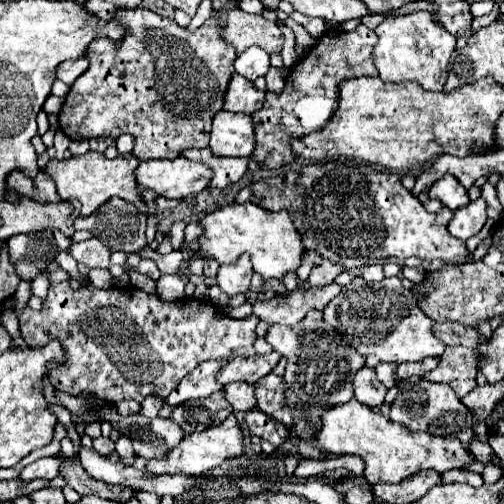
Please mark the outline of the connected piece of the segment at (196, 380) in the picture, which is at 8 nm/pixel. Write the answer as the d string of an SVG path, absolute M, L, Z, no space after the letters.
M204 361L200 363L188 377L180 381L180 385L168 395L166 403L168 405L180 405L188 399L200 399L208 397L214 391L220 391L222 385L216 381L216 373L222 367L224 361Z

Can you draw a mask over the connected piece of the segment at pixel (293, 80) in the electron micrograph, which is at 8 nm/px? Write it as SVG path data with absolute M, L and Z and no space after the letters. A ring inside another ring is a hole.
M360 25L360 31L352 33L328 29L320 39L316 39L316 43L308 47L298 63L288 71L284 89L280 93L266 91L262 109L252 115L256 125L256 149L250 159L268 169L278 169L290 163L296 155L290 149L288 137L302 137L306 133L320 131L328 123L328 117L332 117L338 107L340 81L376 75L372 47L376 47L376 33L366 25Z

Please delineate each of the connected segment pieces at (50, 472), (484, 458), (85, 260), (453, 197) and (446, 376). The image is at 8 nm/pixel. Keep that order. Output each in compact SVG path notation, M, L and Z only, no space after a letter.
M44 457L34 461L32 465L24 467L20 473L22 481L34 481L34 479L54 479L58 475L58 459L56 457Z
M474 441L474 443L470 445L470 453L472 453L476 459L480 459L484 465L488 465L488 463L492 461L492 449L490 449L488 443Z
M94 237L84 241L84 243L74 243L72 245L72 257L78 263L86 265L88 269L92 269L92 267L108 267L110 255L112 255L110 249L106 249L102 245L102 241L94 239Z
M442 177L438 179L430 189L430 199L440 199L448 209L458 209L470 203L466 189L456 181L454 177Z
M446 347L438 367L424 375L426 381L448 383L462 399L476 387L476 351L468 347Z

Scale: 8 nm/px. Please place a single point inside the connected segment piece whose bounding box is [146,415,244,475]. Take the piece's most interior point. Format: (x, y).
(199, 452)

